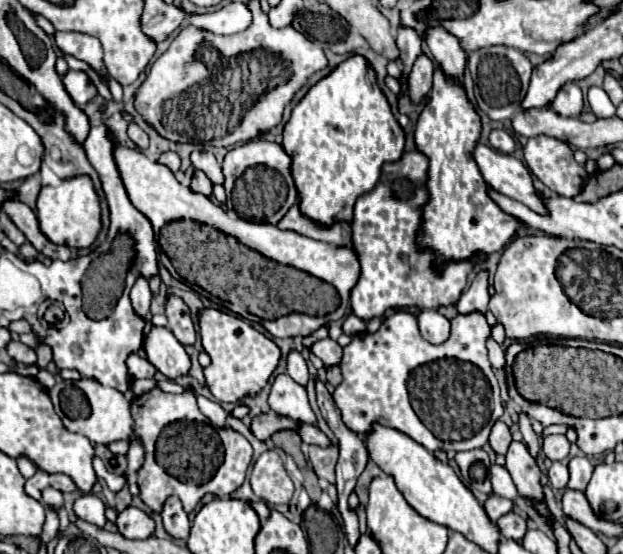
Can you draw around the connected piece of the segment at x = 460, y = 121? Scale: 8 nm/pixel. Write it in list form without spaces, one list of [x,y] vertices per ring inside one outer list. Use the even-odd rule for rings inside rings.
[[[436,68],[428,102],[416,124],[416,146],[430,160],[430,202],[424,206],[424,224],[418,244],[430,246],[440,260],[466,260],[476,252],[498,252],[518,230],[526,228],[518,218],[502,212],[500,206],[488,196],[488,184],[472,158],[480,130],[480,116],[468,100],[464,86],[446,78],[446,74]]]

